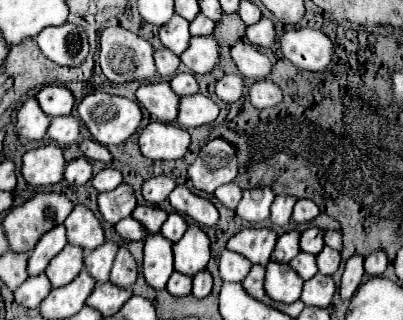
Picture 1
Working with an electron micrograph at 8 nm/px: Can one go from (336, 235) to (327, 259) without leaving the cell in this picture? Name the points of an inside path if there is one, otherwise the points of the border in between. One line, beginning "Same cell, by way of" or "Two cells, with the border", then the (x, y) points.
Two cells, with the border (325, 245), (329, 246), (330, 248), (333, 248), (334, 250), (340, 251)

